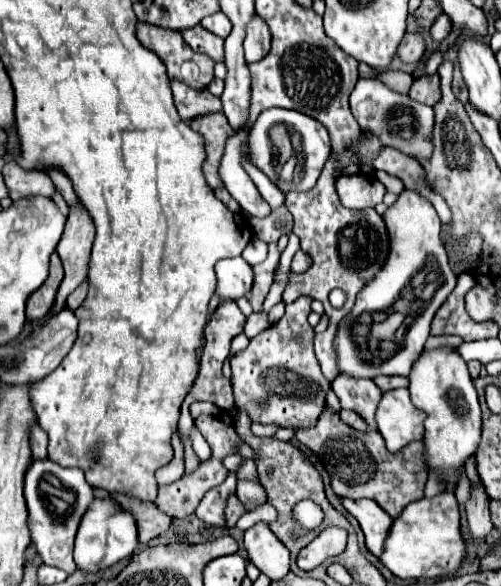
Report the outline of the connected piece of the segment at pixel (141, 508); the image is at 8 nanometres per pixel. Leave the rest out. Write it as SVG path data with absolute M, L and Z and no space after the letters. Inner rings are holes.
M113 493L110 496L114 497L124 509L128 509L130 515L134 517L134 521L138 525L138 541L142 545L148 545L150 539L154 539L170 529L172 519L166 513L158 511L158 507L154 503L144 503L138 499L134 501L132 497L128 499L128 497L118 493Z

